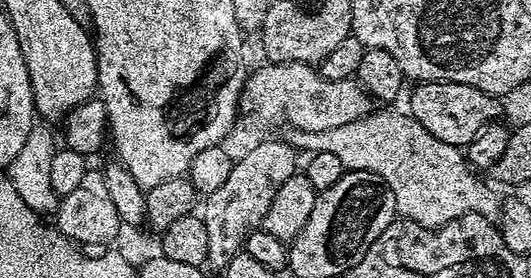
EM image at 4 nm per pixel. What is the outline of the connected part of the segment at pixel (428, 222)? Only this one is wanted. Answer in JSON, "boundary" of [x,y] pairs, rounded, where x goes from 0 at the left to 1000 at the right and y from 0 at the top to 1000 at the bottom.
{"boundary":[[[708,396],[682,432],[605,475],[550,460],[546,514],[573,554],[631,554],[657,619],[712,626],[742,698],[748,766],[798,820],[831,820],[879,763],[932,781],[945,748],[944,709],[934,709],[915,665],[896,651],[876,550],[853,518],[825,511],[825,496],[817,496],[817,482],[810,482],[810,468],[791,450],[774,410],[755,403]]]}

